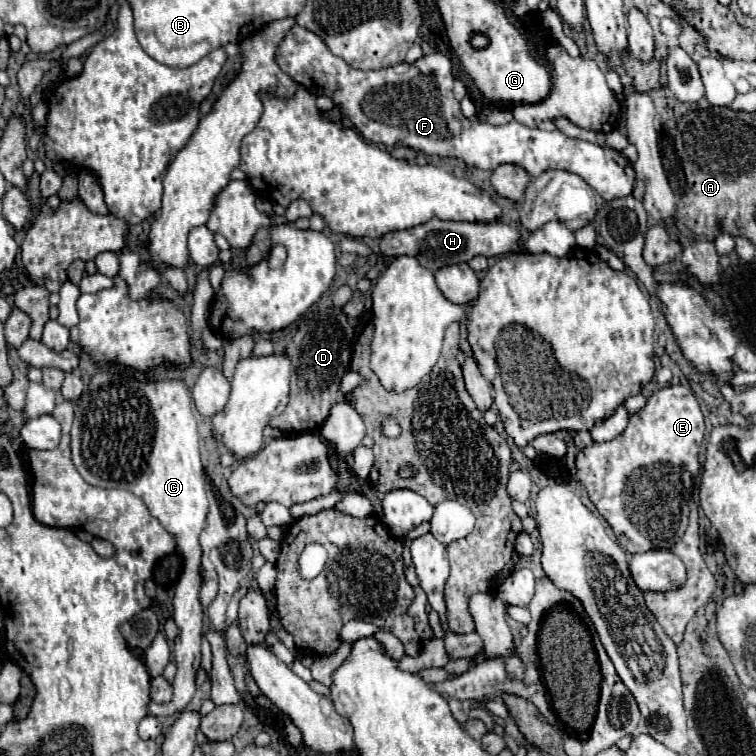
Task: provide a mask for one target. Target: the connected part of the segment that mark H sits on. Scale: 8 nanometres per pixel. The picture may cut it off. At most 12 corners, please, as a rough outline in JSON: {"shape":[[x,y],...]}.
{"shape":[[429,219],[385,233],[387,257],[429,271],[517,251],[505,223]]}

